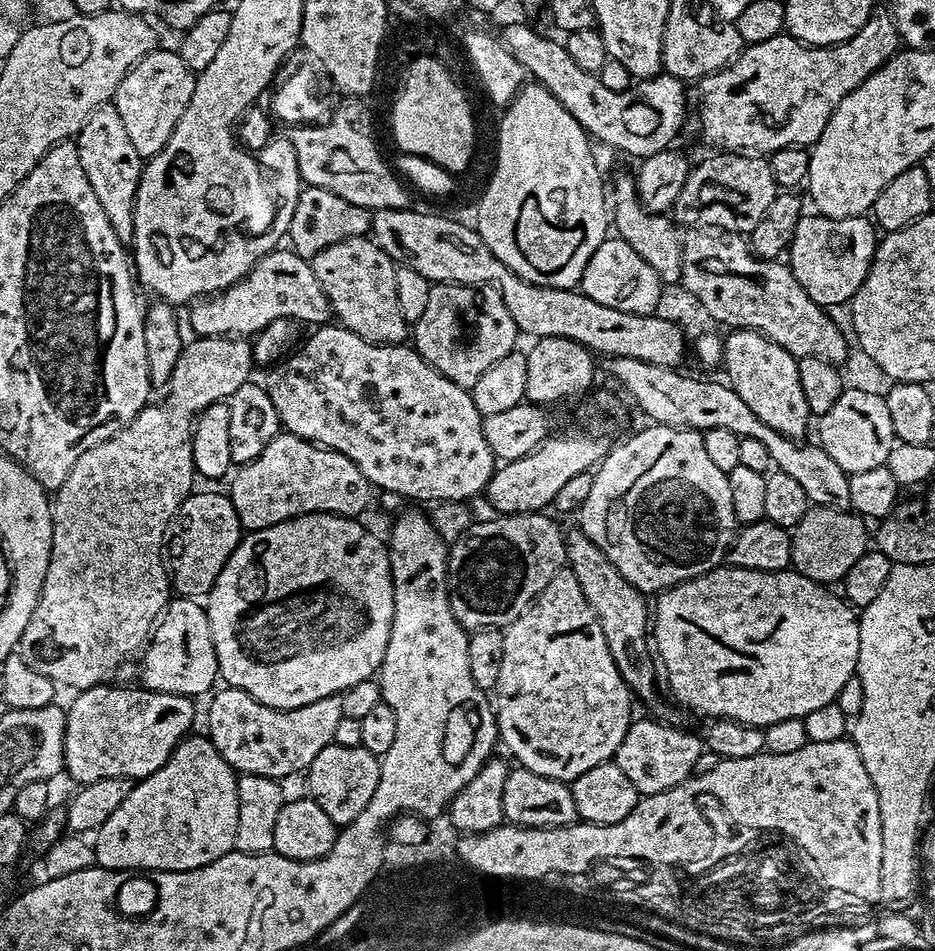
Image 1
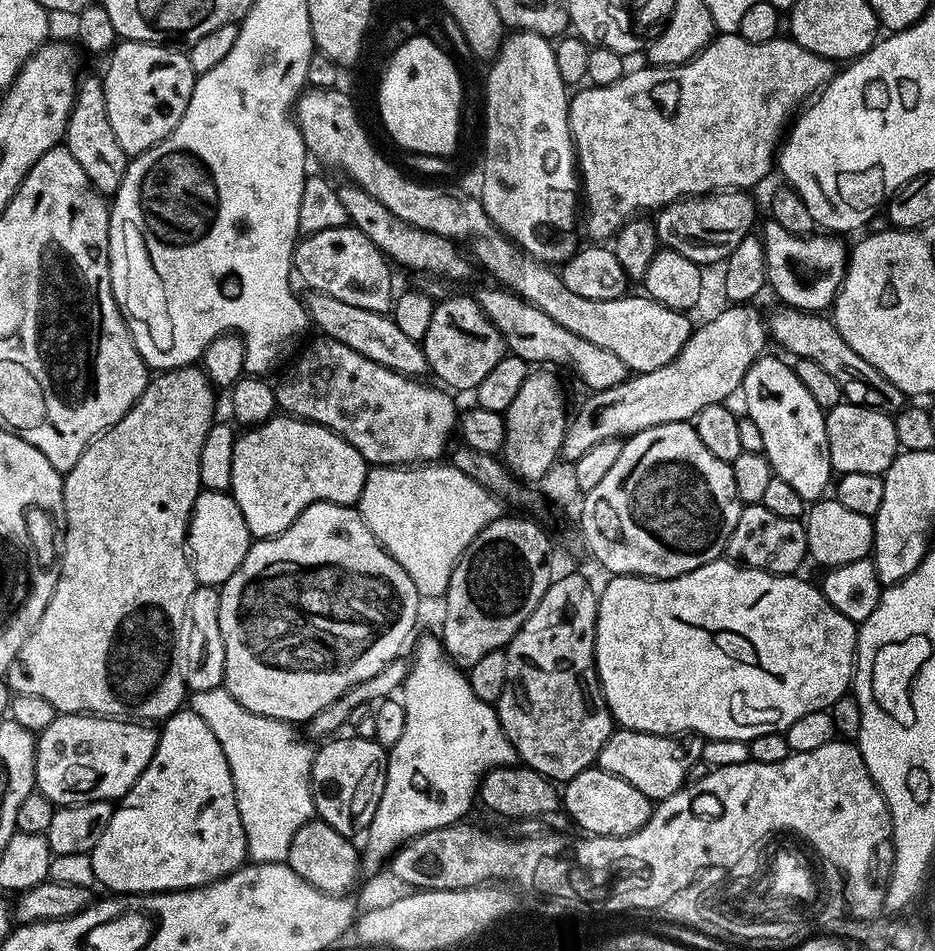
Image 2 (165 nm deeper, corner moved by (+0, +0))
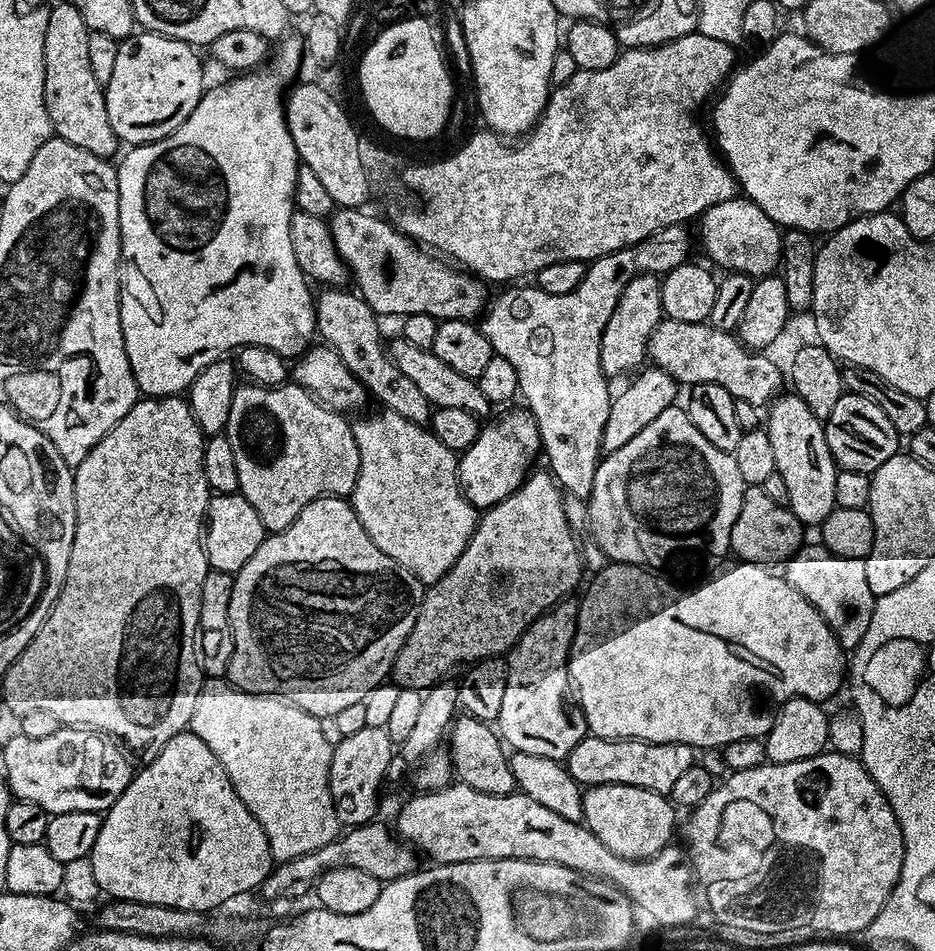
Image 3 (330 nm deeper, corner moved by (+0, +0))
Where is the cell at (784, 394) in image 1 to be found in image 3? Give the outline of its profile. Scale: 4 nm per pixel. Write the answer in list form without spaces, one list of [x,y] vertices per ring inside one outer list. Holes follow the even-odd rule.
[[[781,394],[772,401],[766,412],[766,431],[774,449],[776,472],[786,481],[787,507],[805,526],[819,526],[836,507],[834,478],[838,465],[832,459],[826,442],[824,425],[795,394]]]

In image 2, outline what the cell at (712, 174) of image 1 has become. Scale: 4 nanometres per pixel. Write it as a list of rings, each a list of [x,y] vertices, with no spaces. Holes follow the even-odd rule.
[[[721,190],[707,196],[689,196],[676,200],[655,213],[656,237],[669,252],[679,252],[687,240],[701,240],[704,244],[733,246],[753,231],[756,204],[744,190]]]

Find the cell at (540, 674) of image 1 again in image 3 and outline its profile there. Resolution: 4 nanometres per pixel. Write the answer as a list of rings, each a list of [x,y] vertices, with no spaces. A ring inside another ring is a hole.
[[[561,602],[549,612],[539,616],[535,622],[520,636],[519,642],[512,647],[508,662],[508,681],[506,694],[502,698],[502,710],[498,721],[498,732],[503,743],[516,752],[525,752],[527,756],[550,758],[561,762],[567,761],[568,755],[578,742],[582,742],[589,735],[588,723],[584,711],[576,706],[568,705],[570,700],[570,681],[568,679],[568,654],[572,651],[572,639],[576,633],[575,603]]]

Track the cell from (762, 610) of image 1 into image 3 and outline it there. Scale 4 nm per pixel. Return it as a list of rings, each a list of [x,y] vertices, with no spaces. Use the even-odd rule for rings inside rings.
[[[615,562],[609,563],[608,567],[603,568],[601,572],[595,573],[591,577],[592,585],[588,588],[588,593],[584,596],[584,601],[579,601],[578,611],[576,614],[576,633],[572,639],[572,651],[568,654],[568,679],[571,687],[574,689],[574,696],[578,699],[578,707],[584,711],[584,717],[588,723],[588,731],[591,735],[601,736],[607,740],[645,740],[646,742],[654,742],[655,744],[690,744],[697,750],[706,748],[715,748],[717,750],[723,749],[725,744],[730,742],[738,742],[738,738],[754,738],[767,736],[772,724],[776,720],[777,709],[780,705],[786,703],[787,700],[793,700],[795,696],[801,696],[807,700],[814,700],[817,702],[825,702],[840,687],[845,687],[846,684],[846,650],[838,642],[838,638],[834,634],[834,630],[830,630],[830,626],[826,622],[826,618],[822,618],[822,614],[818,614],[818,610],[812,605],[809,600],[802,598],[802,594],[798,594],[798,590],[794,590],[794,586],[790,586],[790,582],[784,579],[783,575],[774,573],[762,564],[745,564],[743,562],[733,563],[733,568],[728,568],[725,572],[717,574],[713,580],[708,580],[705,584],[700,584],[697,588],[692,588],[689,592],[679,592],[676,588],[671,588],[668,584],[663,584],[656,575],[651,571],[645,570],[643,567],[634,564],[617,564]]]

